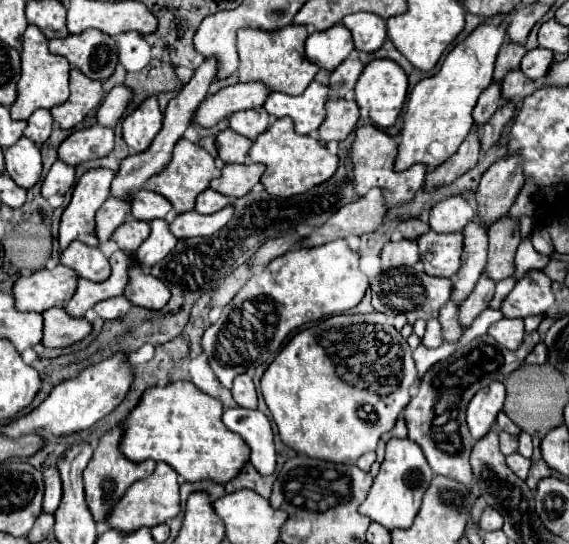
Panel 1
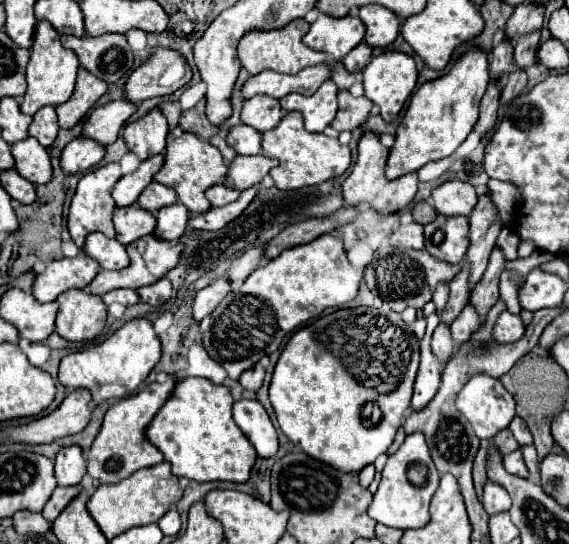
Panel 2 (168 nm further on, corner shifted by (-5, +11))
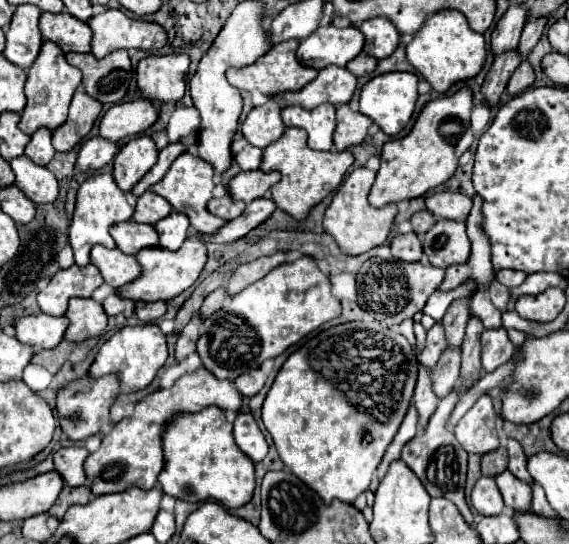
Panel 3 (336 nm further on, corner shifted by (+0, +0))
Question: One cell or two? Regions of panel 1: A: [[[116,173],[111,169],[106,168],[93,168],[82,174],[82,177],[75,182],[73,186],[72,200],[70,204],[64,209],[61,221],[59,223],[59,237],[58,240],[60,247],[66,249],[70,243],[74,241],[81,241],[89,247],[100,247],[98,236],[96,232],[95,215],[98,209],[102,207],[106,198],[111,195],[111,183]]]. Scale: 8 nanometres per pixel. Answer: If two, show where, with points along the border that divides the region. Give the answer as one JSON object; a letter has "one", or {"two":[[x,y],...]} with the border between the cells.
{"A":"one"}

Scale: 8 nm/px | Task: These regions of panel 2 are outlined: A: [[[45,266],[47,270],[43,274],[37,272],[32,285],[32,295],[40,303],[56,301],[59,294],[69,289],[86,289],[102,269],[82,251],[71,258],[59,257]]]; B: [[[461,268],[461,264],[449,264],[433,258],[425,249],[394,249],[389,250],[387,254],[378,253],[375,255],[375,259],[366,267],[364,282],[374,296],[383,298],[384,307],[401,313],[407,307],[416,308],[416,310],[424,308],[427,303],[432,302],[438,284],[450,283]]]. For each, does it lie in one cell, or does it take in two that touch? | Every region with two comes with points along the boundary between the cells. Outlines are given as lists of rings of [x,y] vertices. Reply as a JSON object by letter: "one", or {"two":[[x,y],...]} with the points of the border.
{"A":"one","B":"one"}

